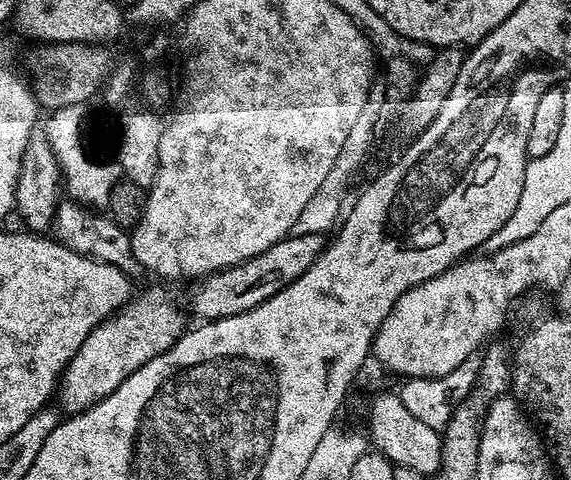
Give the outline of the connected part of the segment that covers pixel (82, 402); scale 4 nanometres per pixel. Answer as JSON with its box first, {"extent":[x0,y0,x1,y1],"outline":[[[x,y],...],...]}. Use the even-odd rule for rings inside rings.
{"extent":[58,287,184,412],"outline":[[[156,287],[145,295],[139,295],[125,303],[113,318],[100,323],[90,337],[86,337],[82,349],[78,349],[78,353],[68,362],[68,368],[58,384],[59,406],[65,412],[89,411],[95,403],[112,395],[114,389],[126,381],[126,377],[142,369],[146,361],[154,361],[154,357],[169,351],[184,334],[184,315],[172,300],[170,292]]]}

